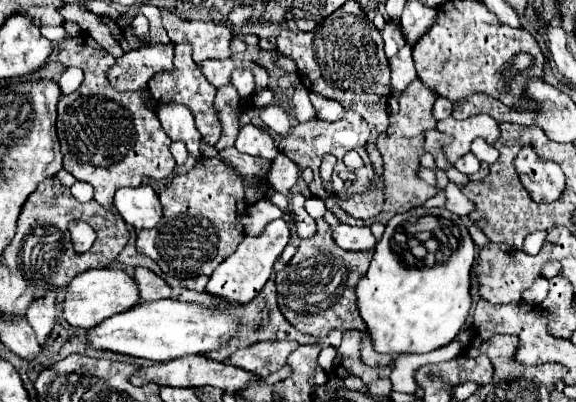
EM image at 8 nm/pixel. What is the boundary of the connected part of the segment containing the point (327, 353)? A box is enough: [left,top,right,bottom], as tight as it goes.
[318,345,336,373]

